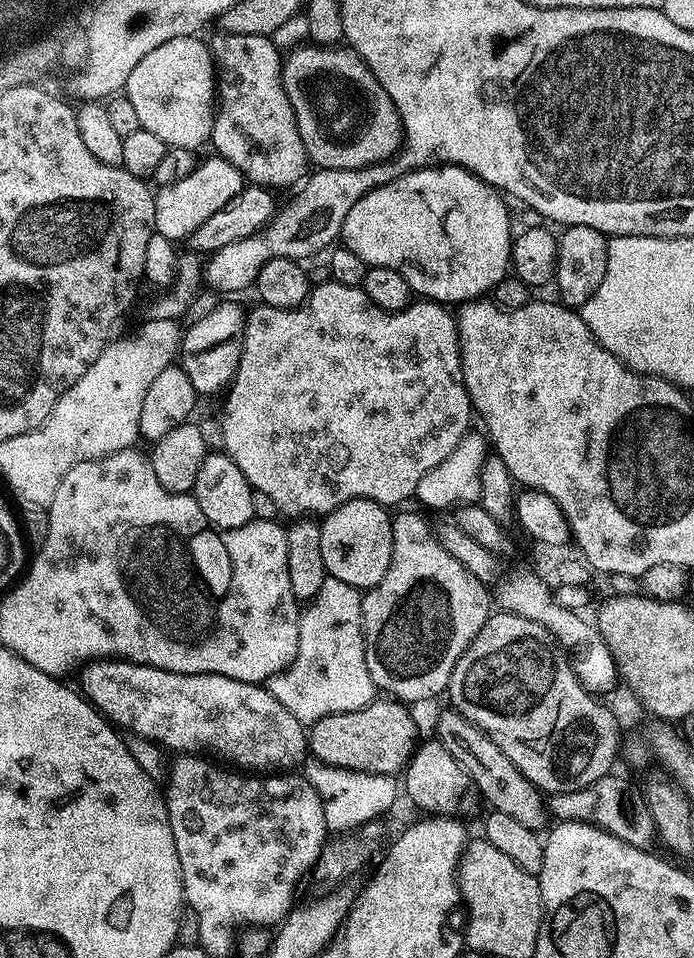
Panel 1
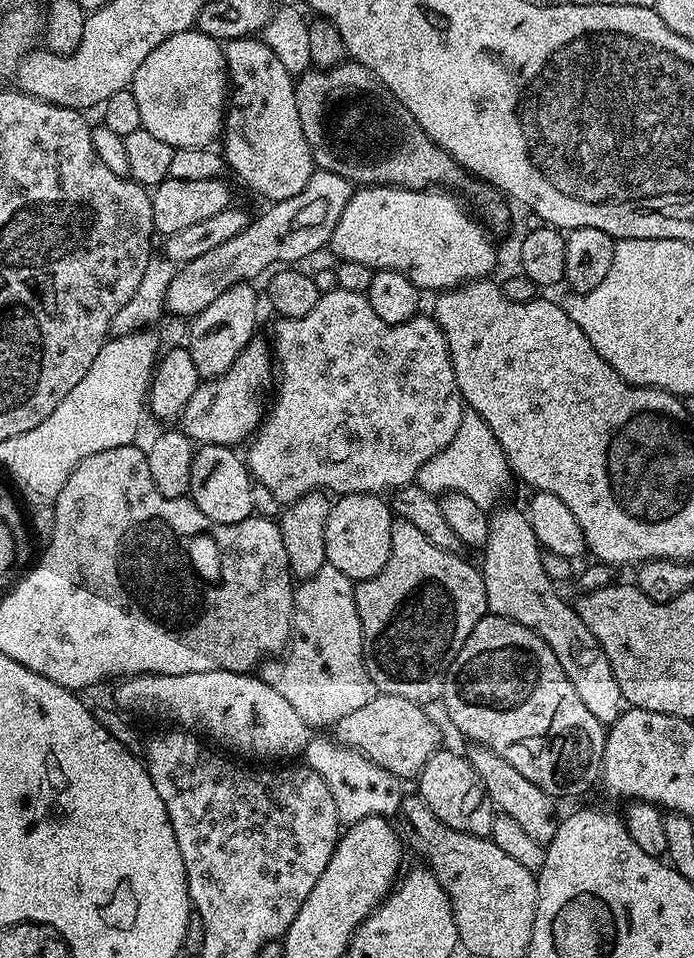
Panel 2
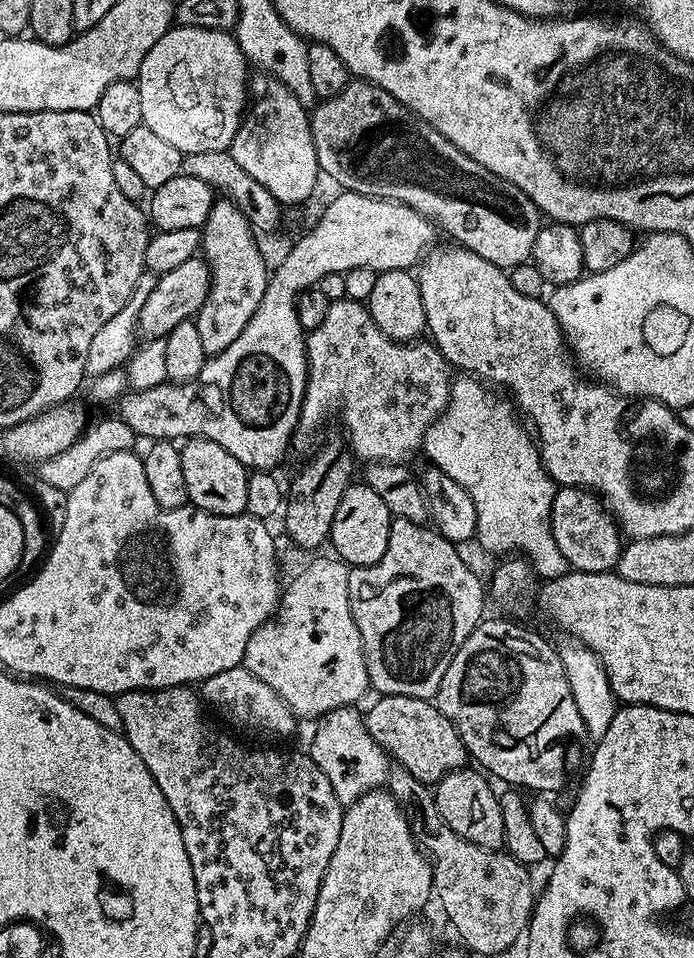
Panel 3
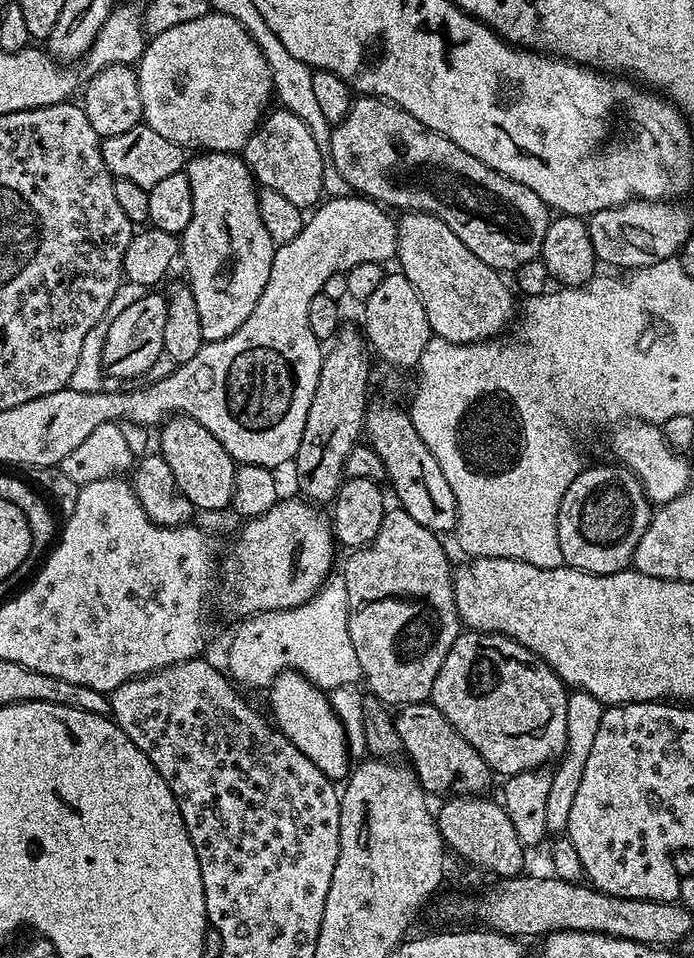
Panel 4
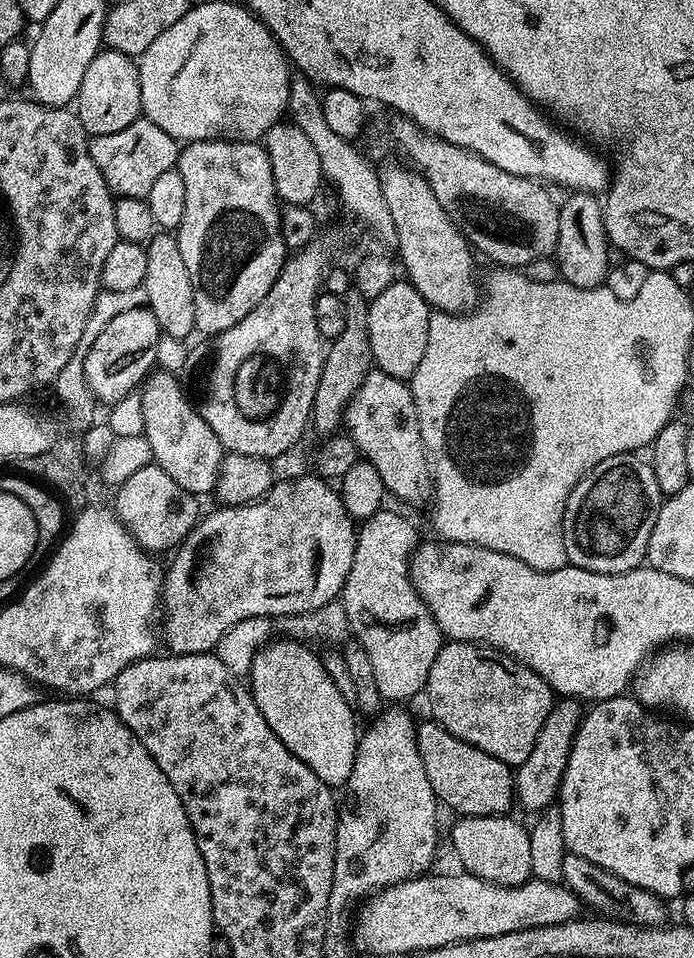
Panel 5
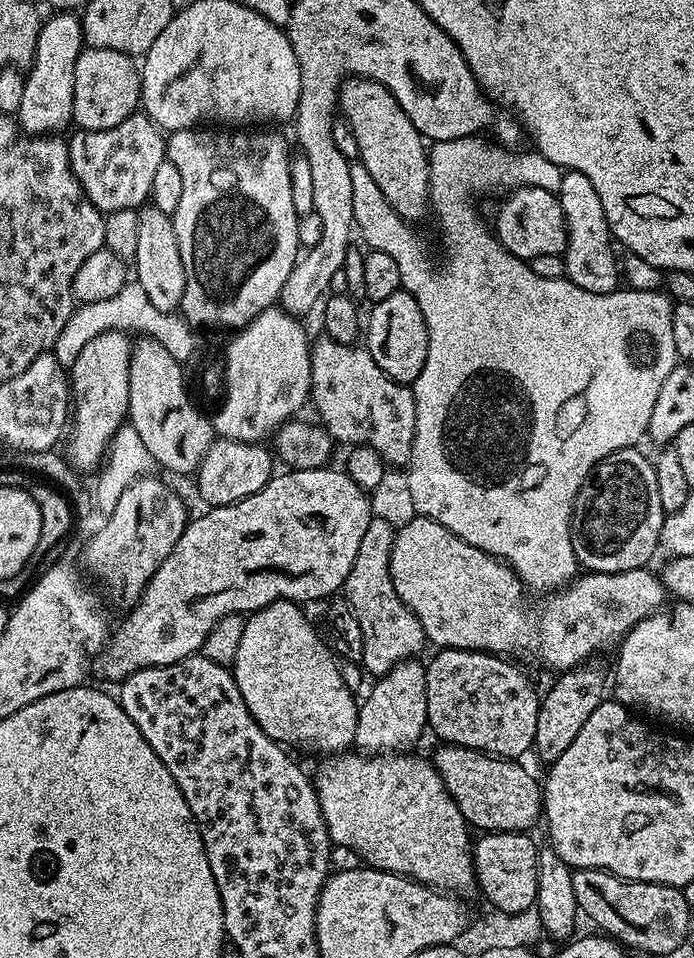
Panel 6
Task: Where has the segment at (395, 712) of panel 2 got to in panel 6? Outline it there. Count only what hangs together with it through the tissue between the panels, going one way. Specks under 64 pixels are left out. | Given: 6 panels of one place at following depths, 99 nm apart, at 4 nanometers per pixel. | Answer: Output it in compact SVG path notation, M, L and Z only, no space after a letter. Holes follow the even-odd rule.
M444 744L434 755L436 773L442 778L450 798L462 810L465 820L481 833L527 833L542 816L542 784L512 758L487 756L484 752Z

